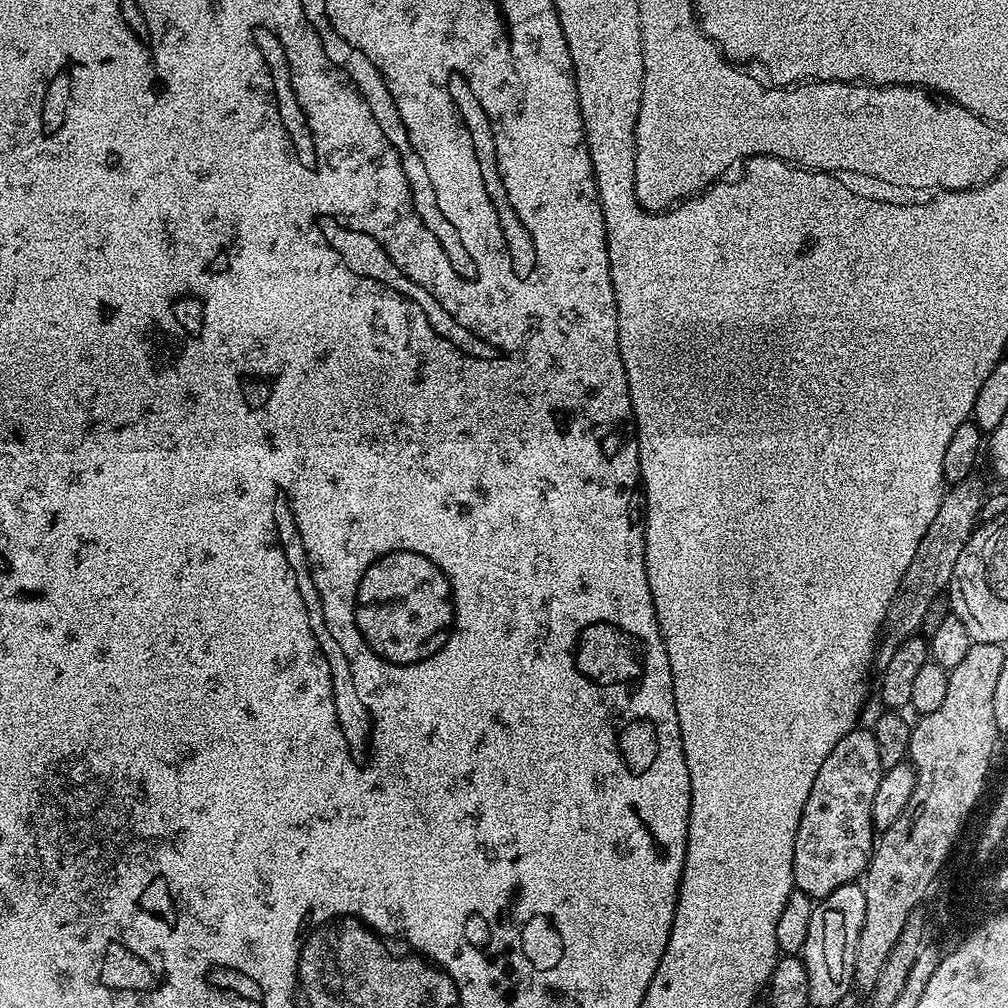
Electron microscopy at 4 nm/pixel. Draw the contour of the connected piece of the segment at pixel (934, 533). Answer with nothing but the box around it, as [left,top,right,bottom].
[875,478,986,665]

